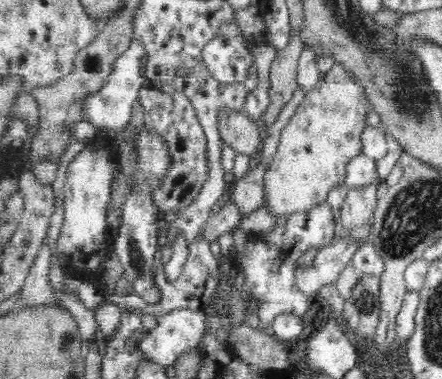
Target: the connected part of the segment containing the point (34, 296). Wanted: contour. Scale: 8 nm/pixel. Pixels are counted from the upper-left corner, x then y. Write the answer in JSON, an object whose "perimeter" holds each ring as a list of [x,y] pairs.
{"perimeter":[[[44,244],[38,259],[25,279],[25,285],[20,291],[26,297],[26,304],[50,303],[55,299],[47,278],[49,267],[48,246]]]}

